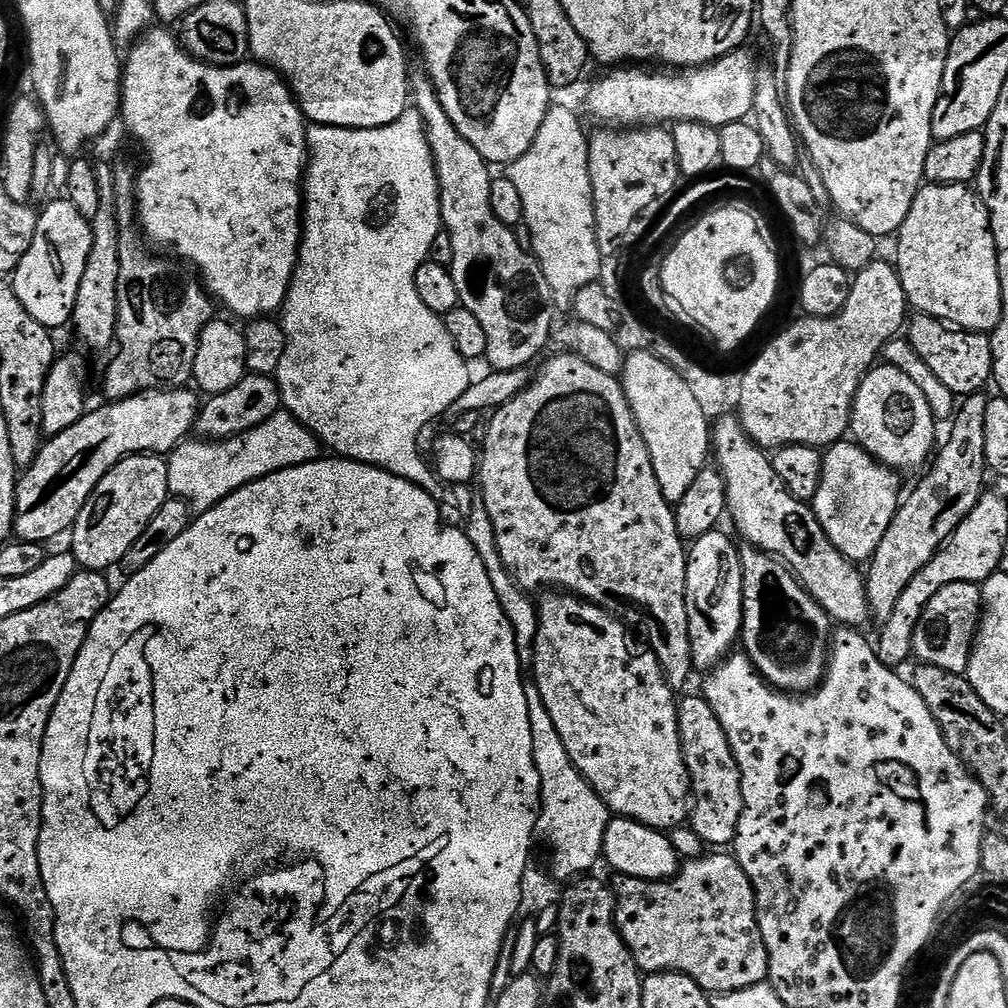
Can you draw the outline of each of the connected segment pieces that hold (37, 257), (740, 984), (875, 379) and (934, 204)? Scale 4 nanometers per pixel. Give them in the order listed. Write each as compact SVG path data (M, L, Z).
M67 198L46 205L39 218L34 230L34 242L30 242L26 258L22 258L10 279L26 311L37 322L42 322L42 326L57 330L72 319L78 285L82 283L82 274L86 271L86 258L90 258L92 225L89 217L78 214L72 201Z
M724 850L713 852L716 852L713 856L703 854L693 860L685 859L673 880L639 880L626 876L614 888L616 929L641 973L681 972L707 994L746 990L768 980L766 942L762 942L750 878L746 878L735 855L728 853L727 856Z
M891 366L880 367L873 367L860 383L856 401L852 404L851 435L855 443L865 448L875 460L897 473L923 469L938 444L938 422L932 416L926 398L922 398L922 390L918 390L918 386L914 386L902 370Z
M969 185L921 187L895 240L896 273L902 278L902 290L906 290L909 305L917 313L933 316L965 332L996 331L1002 318L996 243L988 207Z

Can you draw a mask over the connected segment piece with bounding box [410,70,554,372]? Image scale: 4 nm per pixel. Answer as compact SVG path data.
M413 71L410 76L410 100L418 110L418 114L422 114L422 122L424 129L428 135L430 142L430 150L432 157L436 163L436 177L440 183L440 219L442 221L443 231L447 232L450 242L454 246L454 258L451 262L452 277L454 278L454 286L458 286L458 294L463 308L470 310L470 314L478 317L478 322L482 322L482 327L486 329L486 338L488 339L488 355L487 363L492 363L491 367L497 372L514 371L515 368L528 368L531 360L550 344L549 336L554 321L554 305L552 303L552 291L550 290L550 282L546 282L546 278L542 274L540 264L532 253L527 253L518 246L518 240L515 237L513 229L502 226L502 222L498 222L494 210L490 210L490 186L494 179L493 169L488 161L482 158L482 154L478 154L478 150L474 150L474 146L470 146L470 142L466 142L466 138L462 138L462 134L458 134L458 126L454 126L454 122L450 120L450 114L446 114L446 106L442 106L442 102L438 98L438 90L434 86L434 82L428 77L427 71Z

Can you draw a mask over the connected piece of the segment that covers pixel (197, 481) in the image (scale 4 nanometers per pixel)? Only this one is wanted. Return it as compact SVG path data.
M283 410L275 412L266 422L240 436L215 442L204 438L195 439L182 442L172 449L167 462L169 493L175 499L186 501L196 510L212 508L250 482L266 478L278 470L309 464L322 452L316 433Z

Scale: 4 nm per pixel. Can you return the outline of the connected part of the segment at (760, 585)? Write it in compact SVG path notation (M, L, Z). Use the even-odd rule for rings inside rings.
M744 546L740 548L740 561L744 575L744 621L740 627L743 655L750 658L761 678L776 691L789 694L815 692L828 671L828 615L791 571L768 553Z

